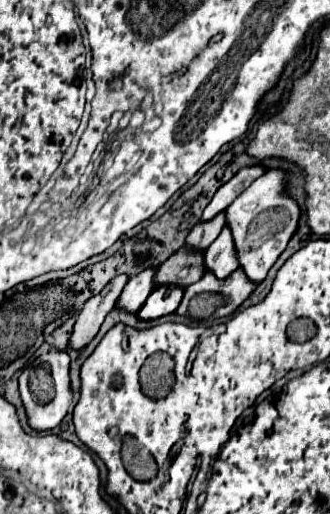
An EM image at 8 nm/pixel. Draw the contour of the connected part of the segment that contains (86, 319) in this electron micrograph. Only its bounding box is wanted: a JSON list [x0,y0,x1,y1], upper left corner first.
[69,275,129,351]

